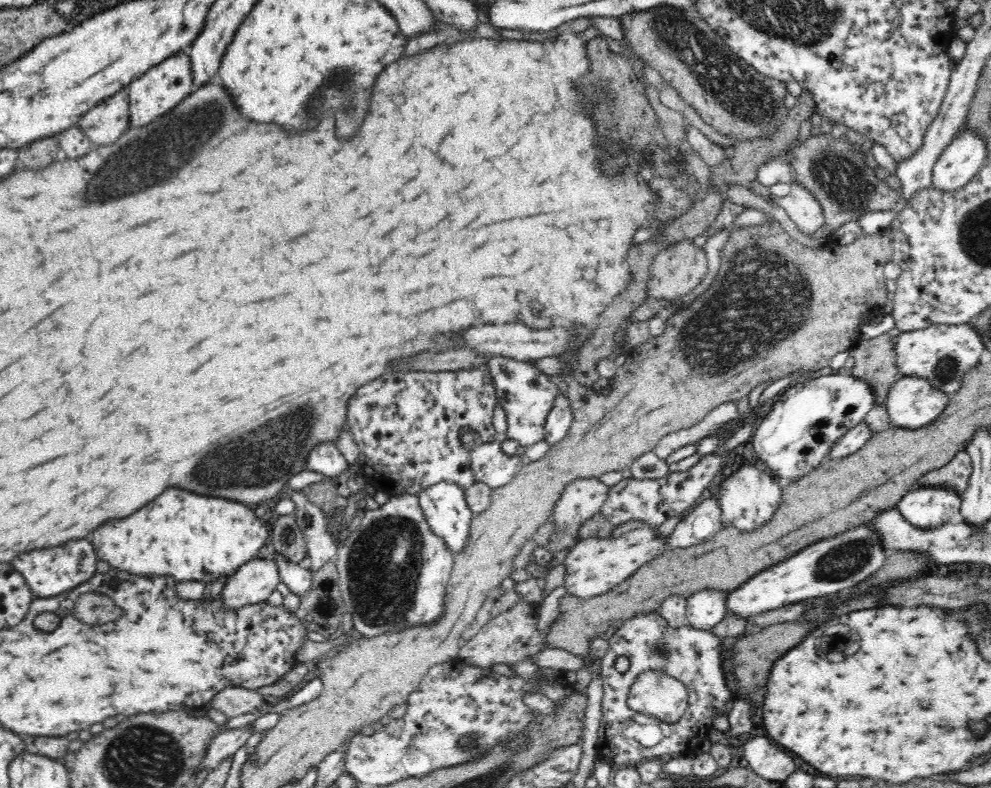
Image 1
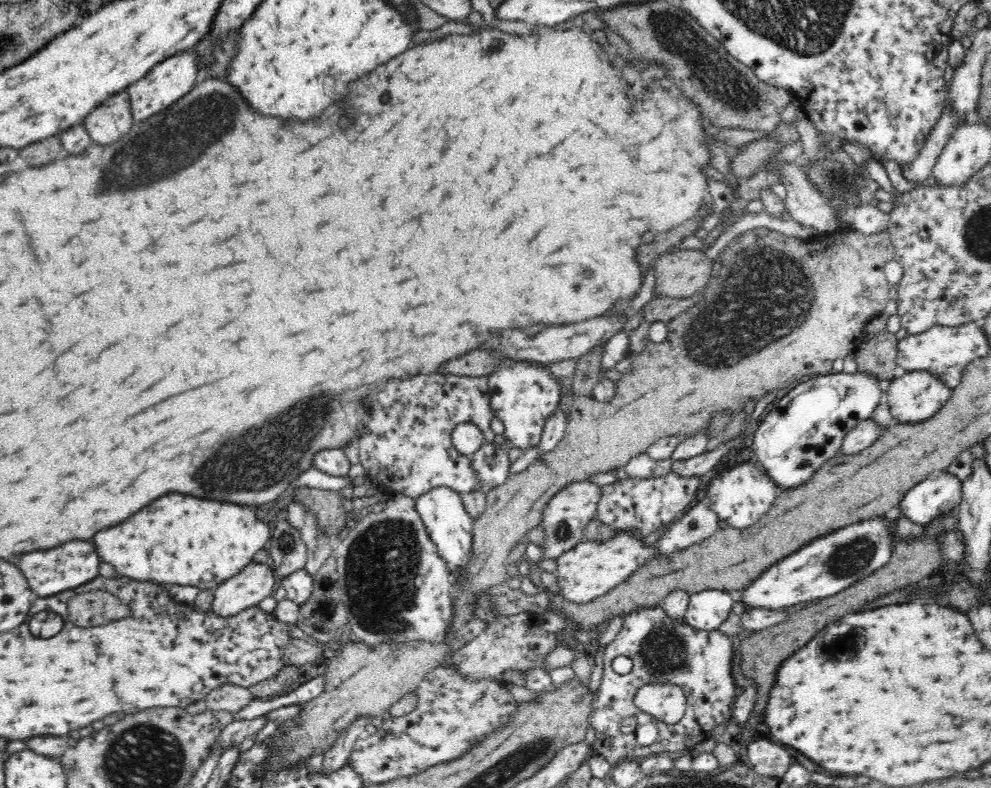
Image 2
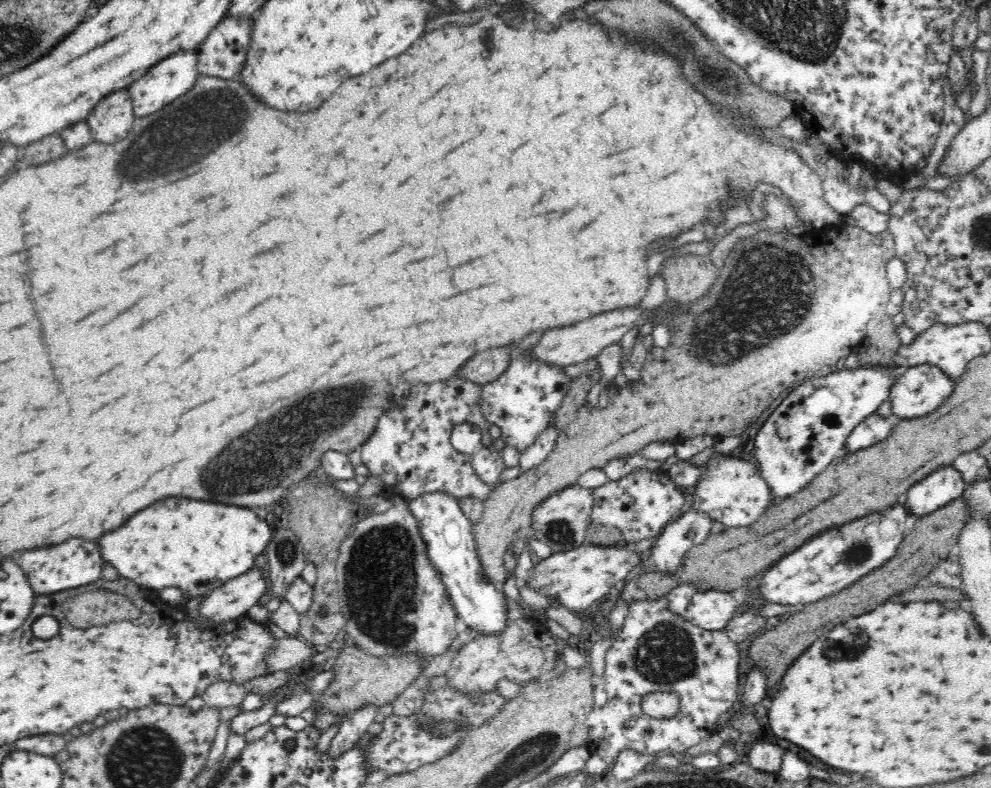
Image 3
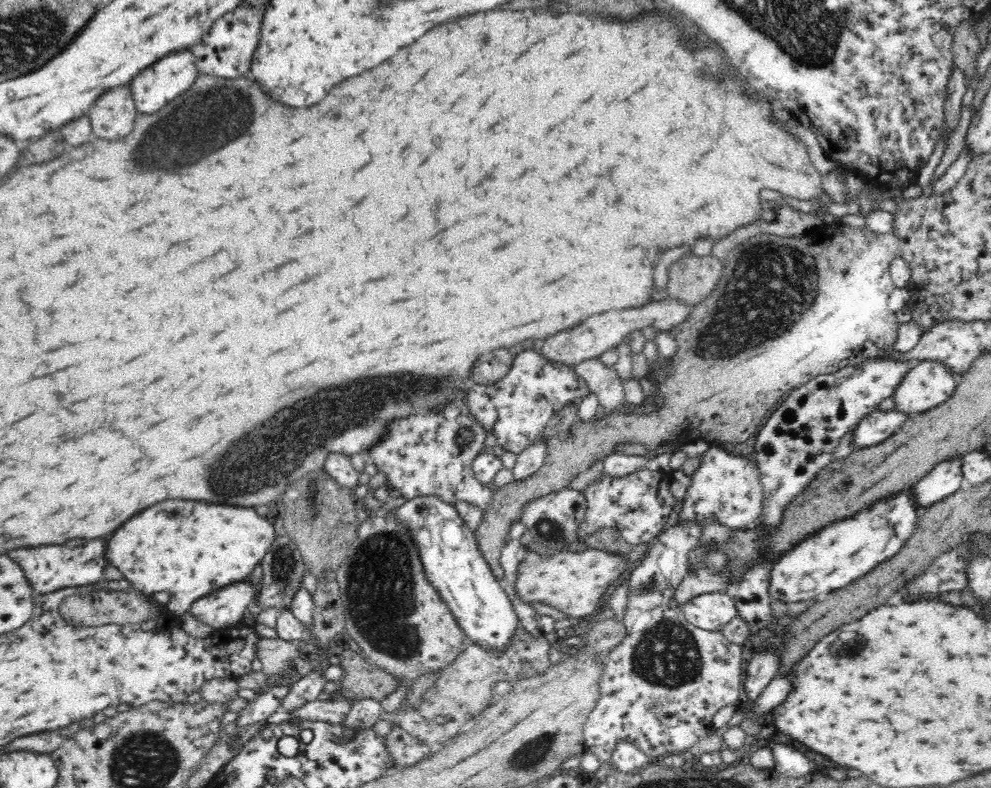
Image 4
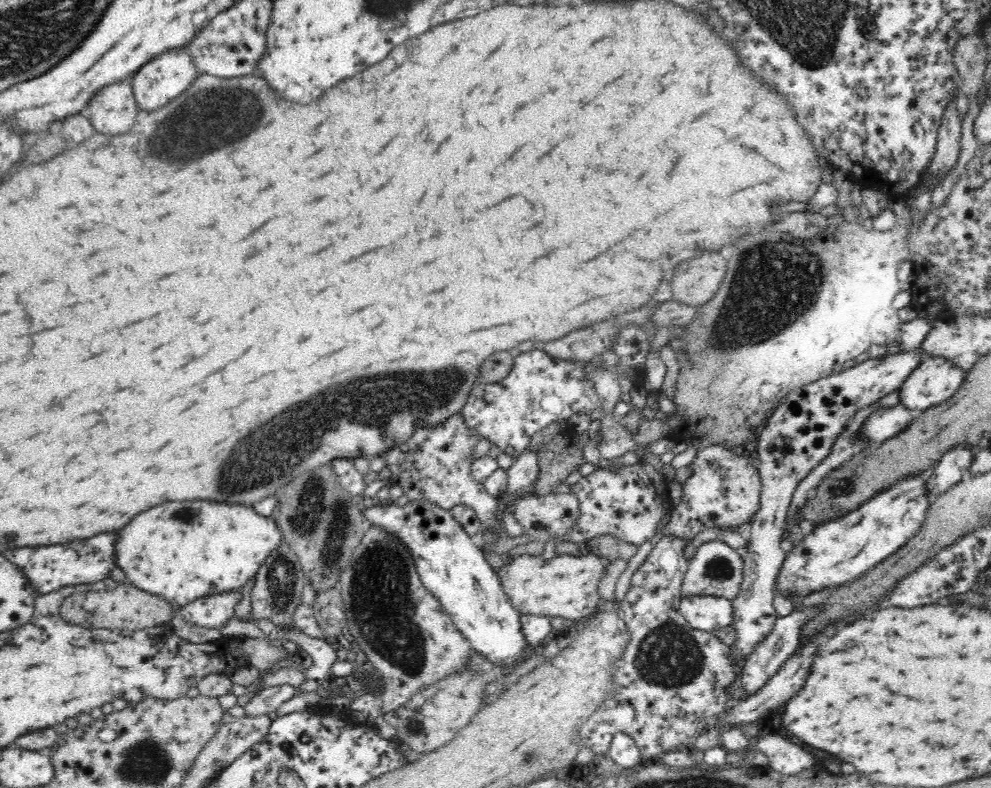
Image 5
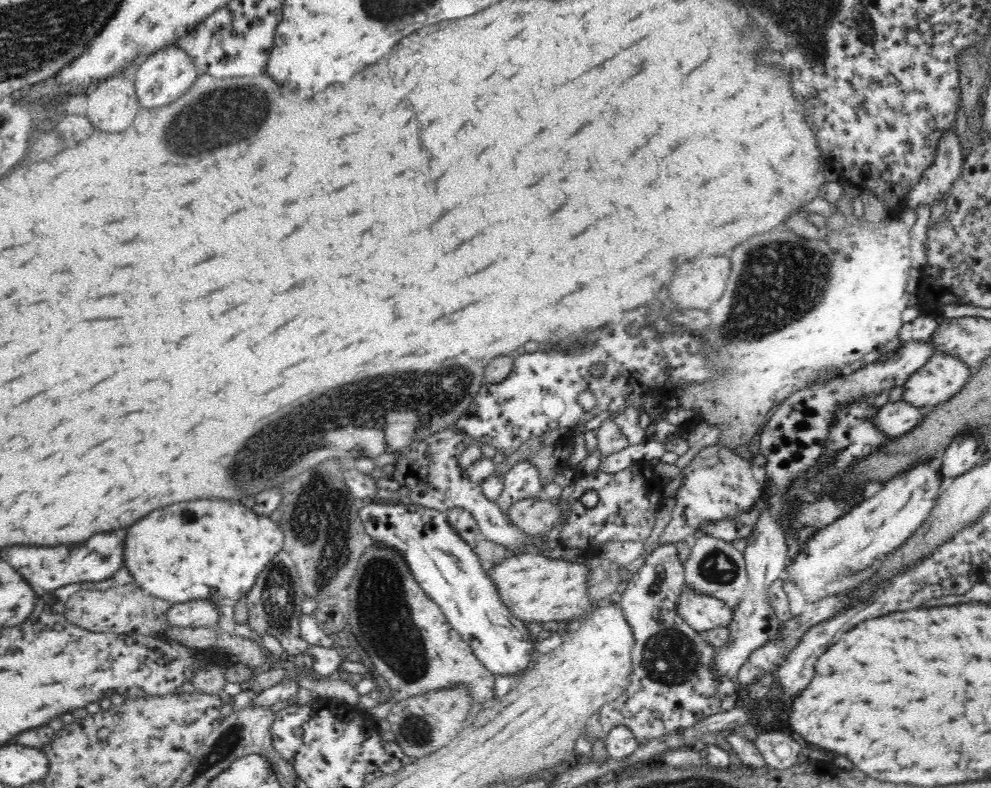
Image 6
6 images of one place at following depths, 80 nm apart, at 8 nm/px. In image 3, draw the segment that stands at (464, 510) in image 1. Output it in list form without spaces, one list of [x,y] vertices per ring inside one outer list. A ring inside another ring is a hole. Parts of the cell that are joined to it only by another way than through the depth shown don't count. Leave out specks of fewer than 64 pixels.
[[[444,492],[426,493],[407,500],[406,507],[418,523],[420,537],[426,545],[428,561],[438,571],[438,577],[446,587],[446,595],[456,616],[467,628],[474,630],[476,636],[499,635],[514,614],[508,608],[508,599],[502,588],[490,582],[483,571],[472,523],[462,513],[458,500]]]

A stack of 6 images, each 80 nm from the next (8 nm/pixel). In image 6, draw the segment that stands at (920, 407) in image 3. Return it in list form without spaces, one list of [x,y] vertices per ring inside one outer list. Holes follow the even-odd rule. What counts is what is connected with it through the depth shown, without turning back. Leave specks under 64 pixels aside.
[[[936,352],[903,384],[903,399],[918,407],[933,408],[945,403],[966,386],[971,367],[958,356]]]

